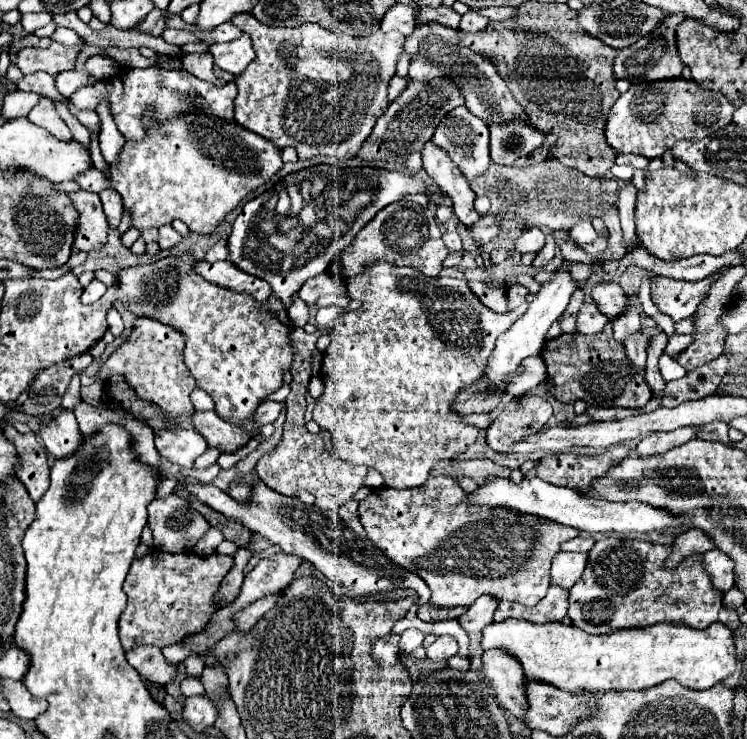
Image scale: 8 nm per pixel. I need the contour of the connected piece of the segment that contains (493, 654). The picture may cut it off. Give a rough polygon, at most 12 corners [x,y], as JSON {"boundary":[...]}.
{"boundary":[[483,652],[481,670],[499,704],[525,720],[525,674],[513,656]]}

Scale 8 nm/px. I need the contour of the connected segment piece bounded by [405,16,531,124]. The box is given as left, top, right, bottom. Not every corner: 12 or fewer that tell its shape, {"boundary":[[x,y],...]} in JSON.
{"boundary":[[457,30],[411,34],[409,78],[445,76],[487,124],[529,116],[487,58]]}

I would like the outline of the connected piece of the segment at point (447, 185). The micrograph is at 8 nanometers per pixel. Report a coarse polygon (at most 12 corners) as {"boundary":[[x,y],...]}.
{"boundary":[[431,142],[421,154],[425,172],[451,198],[465,226],[479,220],[475,194],[449,156]]}

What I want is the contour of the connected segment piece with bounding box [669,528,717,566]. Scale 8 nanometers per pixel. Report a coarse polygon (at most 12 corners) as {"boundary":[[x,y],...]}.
{"boundary":[[703,530],[683,532],[671,548],[669,566],[679,558],[717,546]]}

